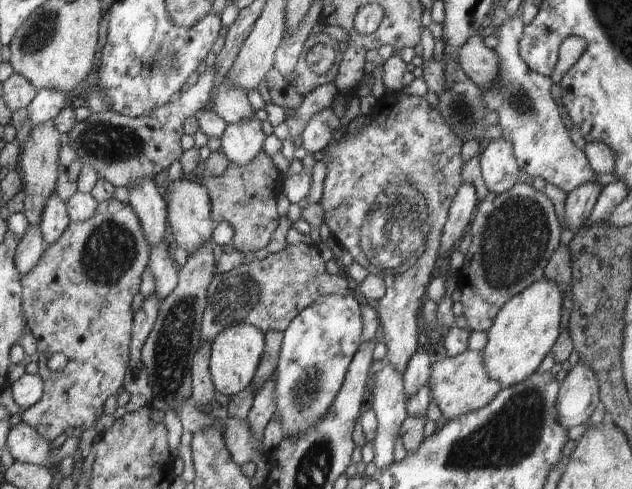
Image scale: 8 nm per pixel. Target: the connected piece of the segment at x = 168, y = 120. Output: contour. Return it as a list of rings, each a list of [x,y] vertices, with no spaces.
[[[206,67],[206,70],[199,74],[196,84],[188,88],[174,100],[154,108],[151,113],[139,117],[125,117],[112,110],[92,113],[86,120],[77,122],[75,127],[67,134],[70,146],[78,154],[83,165],[92,166],[99,174],[100,179],[107,180],[115,187],[124,186],[130,190],[140,179],[154,179],[158,172],[166,170],[169,166],[178,161],[183,150],[180,145],[183,130],[182,124],[186,118],[194,116],[195,112],[202,111],[208,104],[215,87],[215,68]]]

